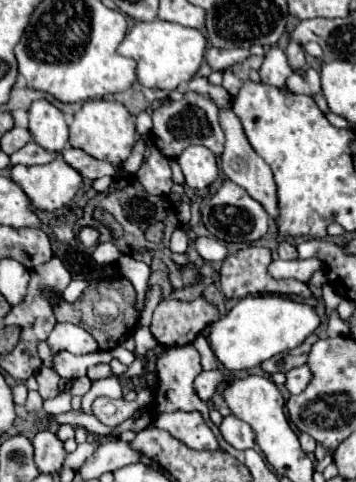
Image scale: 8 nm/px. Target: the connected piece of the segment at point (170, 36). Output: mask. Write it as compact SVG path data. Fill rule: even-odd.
M162 19L140 21L128 31L126 39L120 43L118 53L130 57L138 63L138 81L144 87L174 91L178 87L186 87L188 81L198 73L208 39L202 31L192 27L182 27L178 23L168 23Z

